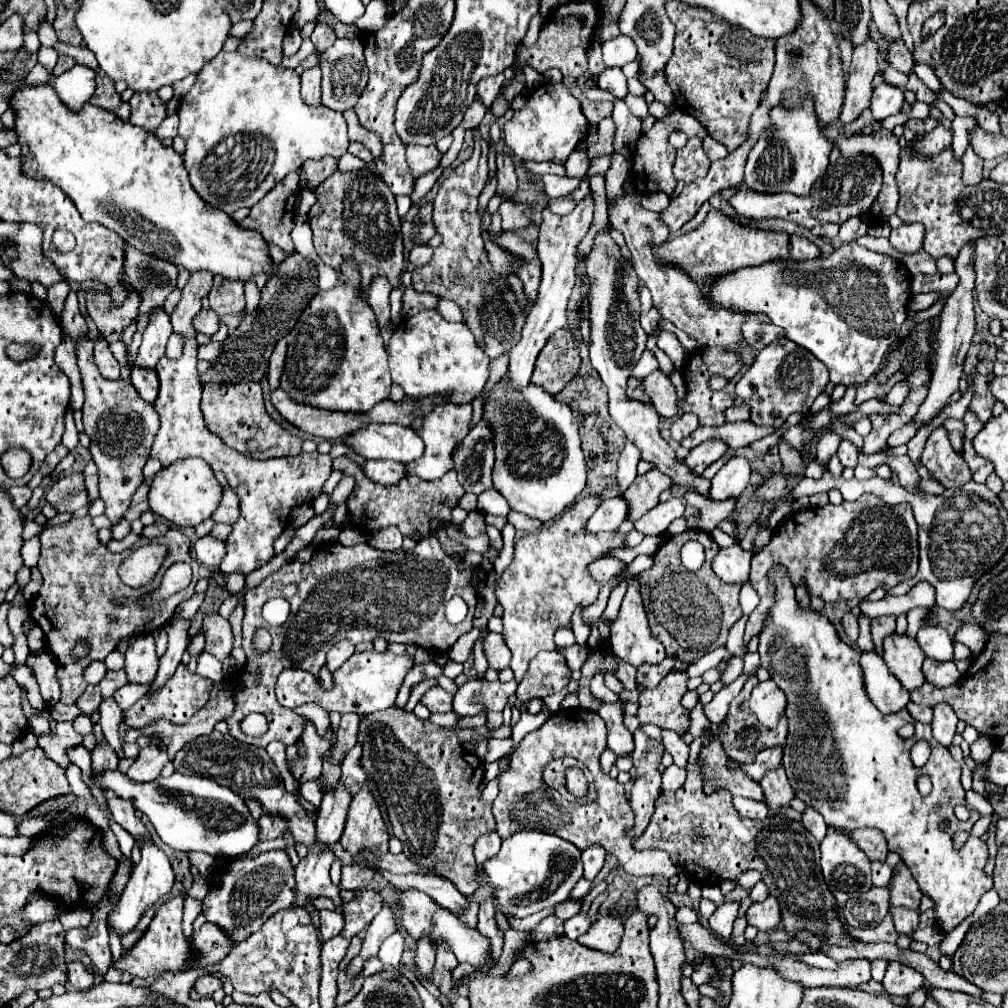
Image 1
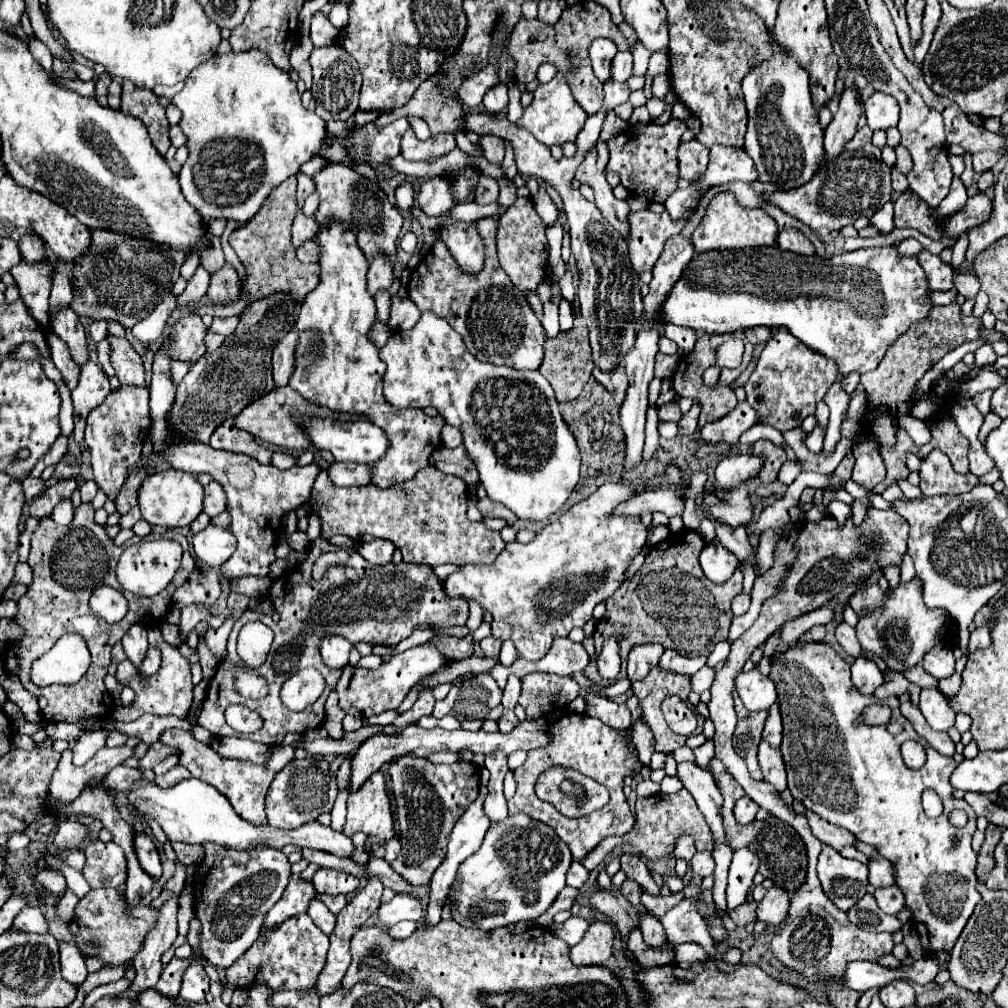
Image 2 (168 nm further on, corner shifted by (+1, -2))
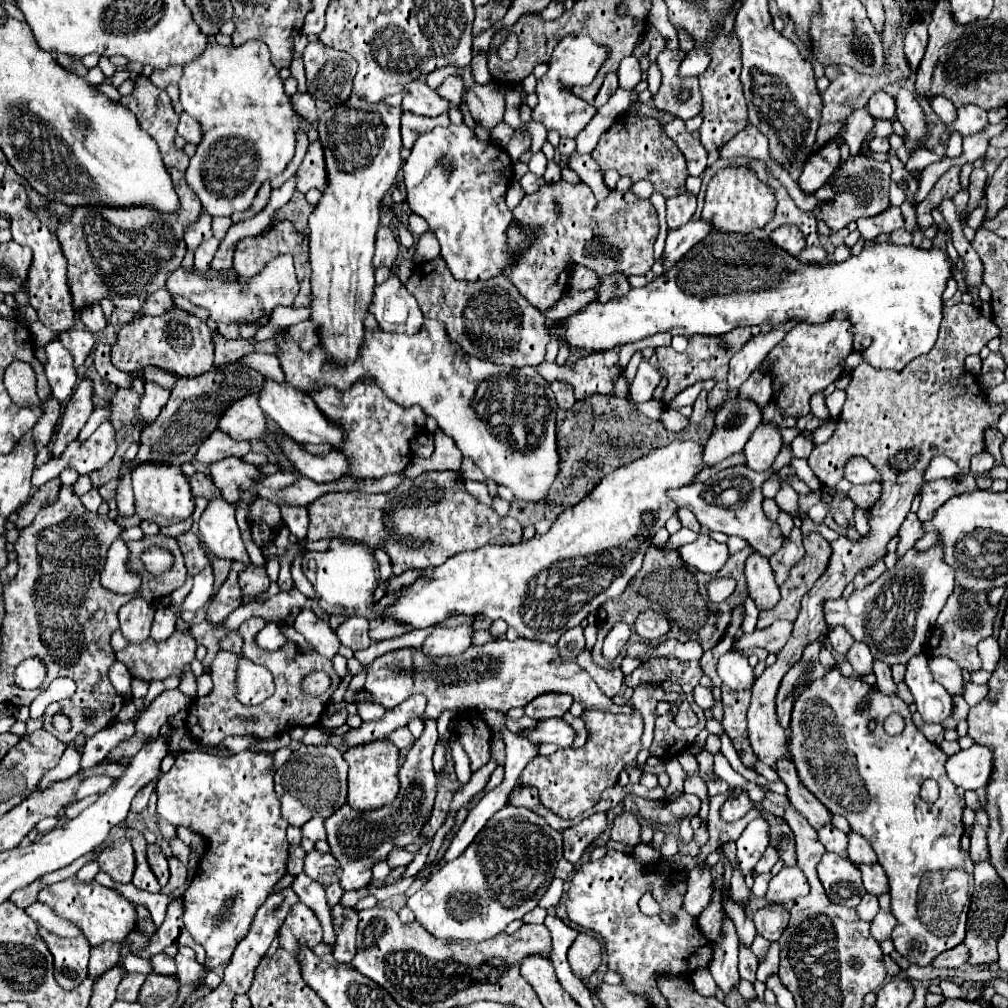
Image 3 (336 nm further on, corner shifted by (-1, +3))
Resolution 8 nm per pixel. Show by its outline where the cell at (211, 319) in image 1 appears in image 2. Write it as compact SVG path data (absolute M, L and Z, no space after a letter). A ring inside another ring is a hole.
M188 314L178 318L170 326L170 338L172 346L168 346L170 358L172 360L182 360L182 362L196 362L198 358L204 356L206 346L204 346L204 336L206 336L206 326L202 324L200 316Z

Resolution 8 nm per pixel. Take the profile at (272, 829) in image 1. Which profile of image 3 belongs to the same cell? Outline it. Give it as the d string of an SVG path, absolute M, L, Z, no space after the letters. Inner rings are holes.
M302 745L294 755L276 771L276 797L282 805L282 817L292 827L302 827L308 819L320 815L330 817L346 803L346 775L348 763L336 747Z

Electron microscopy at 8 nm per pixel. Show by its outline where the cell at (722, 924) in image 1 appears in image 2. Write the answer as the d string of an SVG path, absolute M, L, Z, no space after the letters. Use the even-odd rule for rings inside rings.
M740 848L734 852L728 876L728 912L740 906L746 900L752 878L758 872L758 856L750 848Z

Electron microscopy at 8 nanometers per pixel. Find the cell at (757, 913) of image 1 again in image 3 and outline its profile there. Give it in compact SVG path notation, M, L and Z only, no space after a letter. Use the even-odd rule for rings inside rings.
M782 867L778 875L772 877L766 893L766 903L788 905L796 897L808 895L808 881L798 867Z

